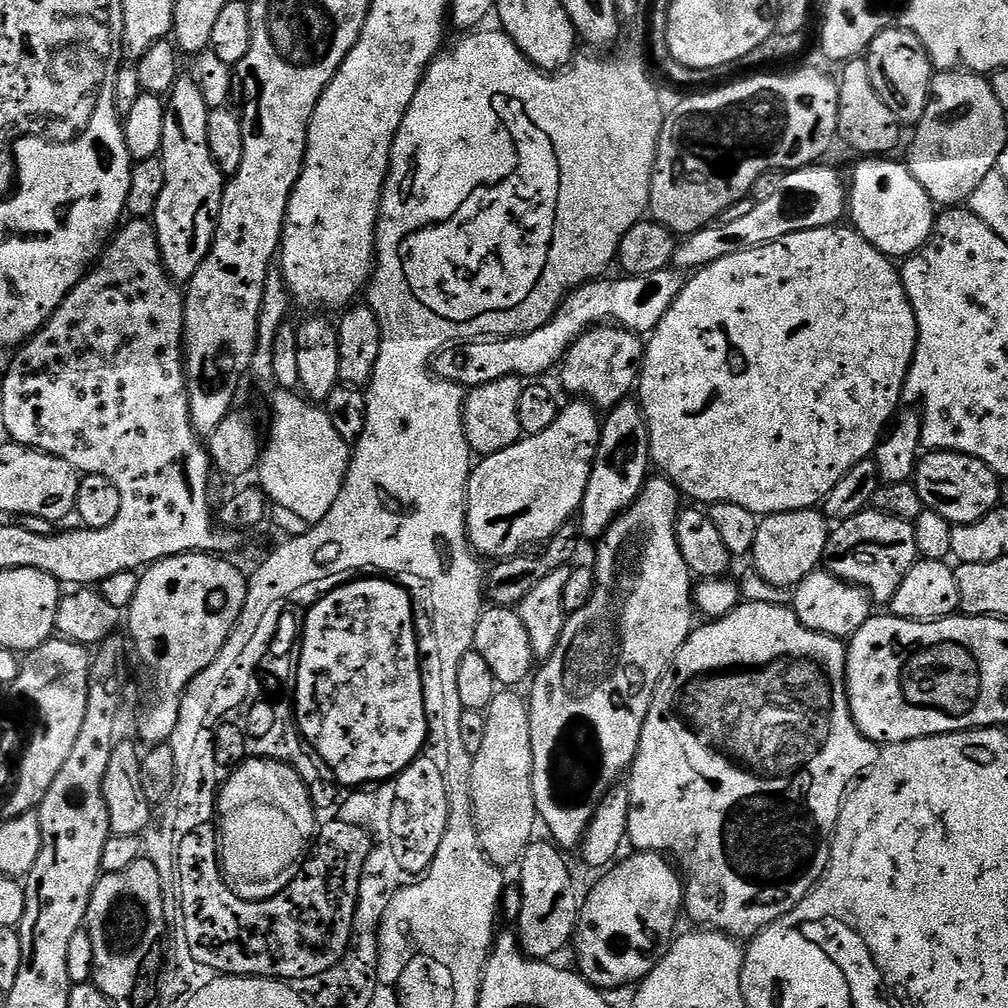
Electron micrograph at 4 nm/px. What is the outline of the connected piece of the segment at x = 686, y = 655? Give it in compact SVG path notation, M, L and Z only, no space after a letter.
M752 600L741 602L736 605L732 612L726 613L725 616L717 616L704 622L704 625L693 627L691 634L686 638L686 642L678 650L678 654L672 659L672 667L665 672L660 679L660 684L656 688L655 694L652 695L652 705L646 714L646 722L642 726L642 734L638 742L638 750L636 757L630 769L630 775L626 780L628 797L630 798L630 806L628 807L628 839L629 845L638 852L658 852L671 858L678 865L679 871L682 873L684 881L684 907L683 911L686 916L693 920L693 925L707 926L709 929L724 932L726 935L733 937L741 942L747 942L753 936L759 934L766 926L773 924L778 918L782 918L786 913L793 912L797 906L803 902L809 892L819 884L824 873L828 870L828 860L832 857L832 836L836 832L836 823L840 817L840 808L844 805L844 798L848 795L850 789L876 765L876 759L880 757L880 748L872 740L868 740L860 733L858 726L854 722L854 718L850 714L850 706L848 705L848 691L844 685L844 667L846 666L846 658L848 657L848 649L843 639L827 636L821 632L810 630L806 626L802 626L802 622L795 614L791 607L783 608L780 604L771 604L768 600Z

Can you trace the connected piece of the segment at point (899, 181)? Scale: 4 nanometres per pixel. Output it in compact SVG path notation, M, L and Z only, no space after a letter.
M860 158L856 169L850 176L850 209L851 227L870 246L878 249L889 258L907 258L920 249L931 238L938 215L937 205L922 190L918 178L910 171L907 163L900 164L896 158Z

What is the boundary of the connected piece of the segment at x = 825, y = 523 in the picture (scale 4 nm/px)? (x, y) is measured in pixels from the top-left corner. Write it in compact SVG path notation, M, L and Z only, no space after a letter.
M820 510L779 512L763 517L758 526L758 538L754 538L750 560L756 563L757 574L766 583L776 588L795 589L797 584L821 567L829 531L829 521Z

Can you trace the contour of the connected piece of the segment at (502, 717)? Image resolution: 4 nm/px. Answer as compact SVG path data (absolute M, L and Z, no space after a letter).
M500 690L486 709L486 735L482 741L482 750L472 758L472 773L470 774L470 790L472 791L472 818L476 821L476 833L480 848L484 851L491 864L501 870L519 865L528 845L533 843L538 828L536 803L534 802L534 786L532 771L534 770L534 754L530 746L530 714L527 699L519 696L516 690Z

